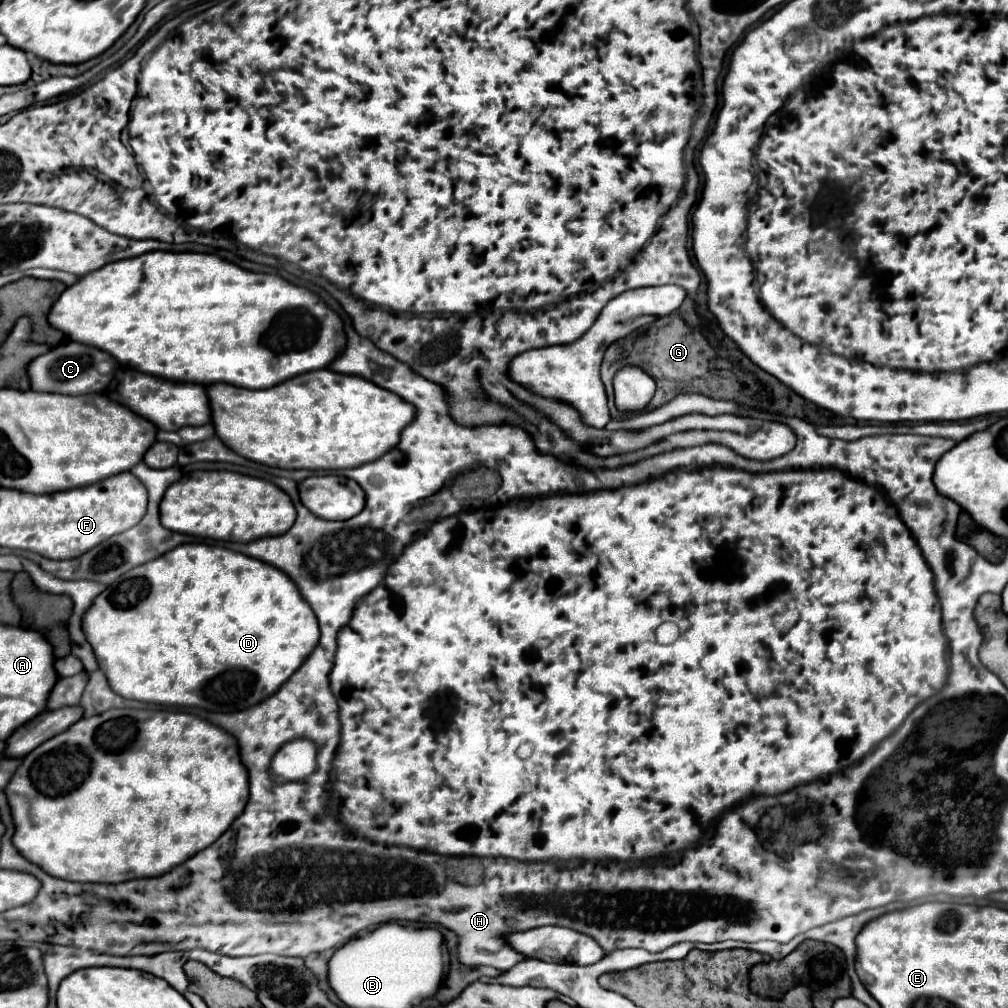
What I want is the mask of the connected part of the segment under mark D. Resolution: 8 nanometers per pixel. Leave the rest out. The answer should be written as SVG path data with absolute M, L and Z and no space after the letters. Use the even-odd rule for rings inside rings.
M180 544L174 550L158 556L152 562L146 562L142 566L136 566L122 574L114 584L110 584L88 608L84 614L84 634L88 634L88 642L92 642L98 666L104 670L110 686L124 698L136 698L142 702L156 702L156 704L176 704L176 706L198 706L208 710L220 710L220 712L234 712L248 706L254 706L262 702L264 698L272 696L288 678L294 674L304 660L312 654L320 640L320 628L318 620L308 606L308 602L298 592L296 584L288 574L274 568L272 564L266 564L258 558L220 548L220 546L208 546L208 544Z

